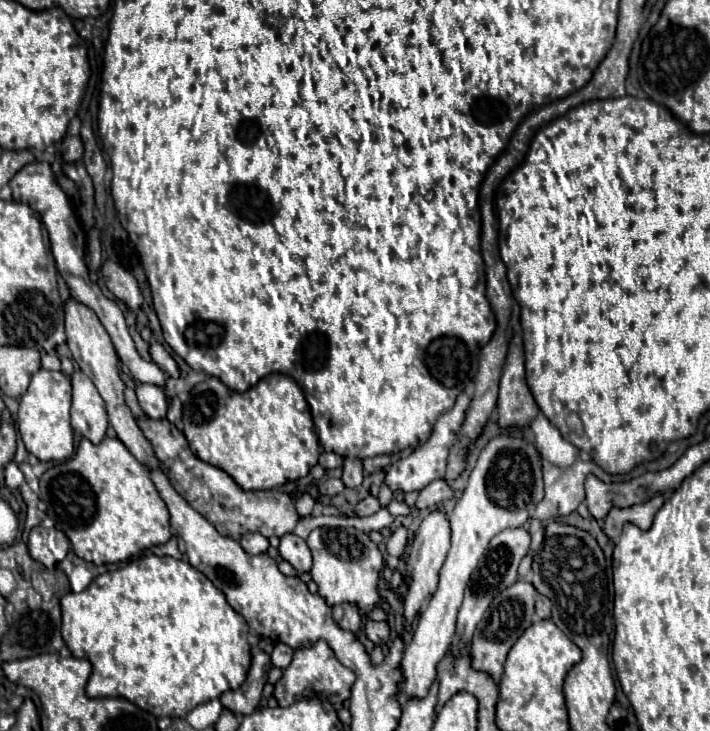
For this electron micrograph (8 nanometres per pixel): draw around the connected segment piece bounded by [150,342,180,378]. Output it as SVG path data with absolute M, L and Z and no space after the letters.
M158 342L150 344L150 356L152 356L152 360L160 366L160 370L162 370L166 376L170 376L170 378L178 378L178 376L180 376L180 368L178 368L176 360L164 350L162 344L158 344Z

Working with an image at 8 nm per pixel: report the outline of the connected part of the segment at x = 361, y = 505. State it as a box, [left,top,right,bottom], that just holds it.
[354,496,380,516]

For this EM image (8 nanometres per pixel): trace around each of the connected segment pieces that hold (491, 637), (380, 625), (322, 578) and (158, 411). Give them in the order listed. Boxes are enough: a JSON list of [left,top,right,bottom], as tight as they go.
[[472,580,536,682],[364,620,388,644],[306,528,384,612],[136,384,168,418]]

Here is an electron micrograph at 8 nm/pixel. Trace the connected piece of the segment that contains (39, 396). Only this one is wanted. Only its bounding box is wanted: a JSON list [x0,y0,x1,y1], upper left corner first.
[16,368,75,462]

